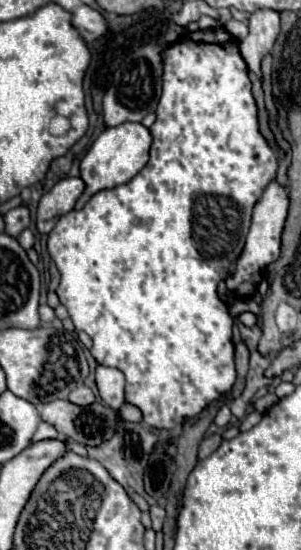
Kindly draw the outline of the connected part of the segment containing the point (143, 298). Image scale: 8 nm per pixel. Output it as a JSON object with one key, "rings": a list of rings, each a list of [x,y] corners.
{"rings":[[[195,31],[183,35],[177,43],[173,43],[167,49],[167,55],[163,55],[163,95],[157,105],[157,121],[151,127],[153,145],[151,145],[151,159],[149,163],[129,181],[123,185],[117,185],[113,189],[103,189],[91,195],[91,199],[85,203],[83,209],[71,211],[63,217],[59,217],[57,225],[51,231],[51,237],[47,241],[47,249],[51,259],[55,261],[61,283],[57,287],[57,295],[61,303],[67,307],[69,317],[77,331],[85,331],[93,339],[91,355],[97,359],[97,363],[107,367],[117,367],[127,377],[127,389],[125,399],[127,403],[135,405],[143,413],[143,421],[155,429],[175,429],[183,423],[187,417],[199,415],[211,401],[215,401],[219,395],[227,393],[235,383],[235,363],[233,363],[233,341],[231,341],[231,325],[233,319],[229,315],[229,307],[219,299],[217,295],[217,283],[221,279],[227,279],[235,271],[235,261],[239,253],[243,251],[245,237],[251,223],[251,209],[261,197],[263,189],[273,181],[277,171],[277,155],[267,145],[263,135],[259,133],[257,125],[257,105],[251,95],[251,81],[247,77],[247,63],[243,61],[239,53],[239,43],[225,31]]]}

